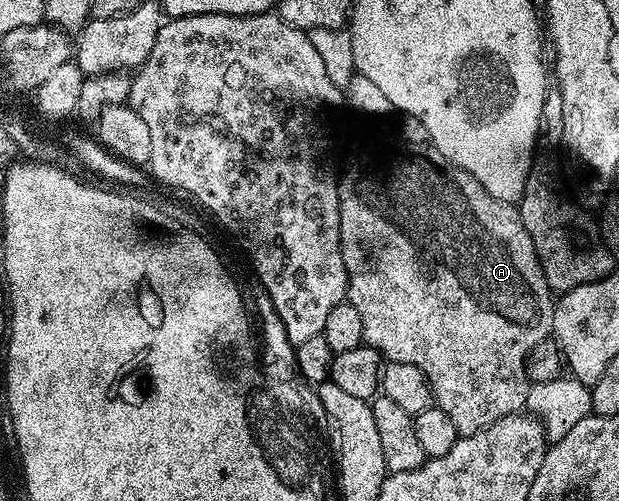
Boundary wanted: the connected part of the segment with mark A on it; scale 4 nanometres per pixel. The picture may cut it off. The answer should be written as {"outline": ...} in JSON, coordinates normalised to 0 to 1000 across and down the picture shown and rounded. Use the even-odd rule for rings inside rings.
{"outline":[[[577,150],[567,154],[567,162],[556,170],[556,202],[564,216],[567,210],[575,224],[585,226],[585,251],[580,253],[578,275],[572,281],[572,307],[565,313],[565,331],[561,333],[559,345],[556,337],[546,365],[549,493],[562,549],[559,591],[565,609],[575,613],[575,623],[582,627],[582,647],[588,653],[586,683],[614,701],[624,721],[666,725],[666,733],[679,733],[679,741],[685,741],[698,772],[703,810],[714,816],[717,828],[725,828],[730,844],[737,844],[742,872],[754,872],[801,844],[801,836],[814,836],[850,816],[850,790],[859,766],[856,754],[850,750],[853,701],[859,701],[866,685],[890,671],[898,601],[892,591],[889,567],[882,561],[872,517],[866,509],[859,469],[853,469],[837,425],[835,407],[795,397],[795,389],[782,381],[779,367],[761,345],[732,329],[717,309],[711,309],[691,261],[685,261],[685,246],[679,246],[666,230],[648,226],[616,186],[614,174],[601,166],[601,158],[588,158]]]}

